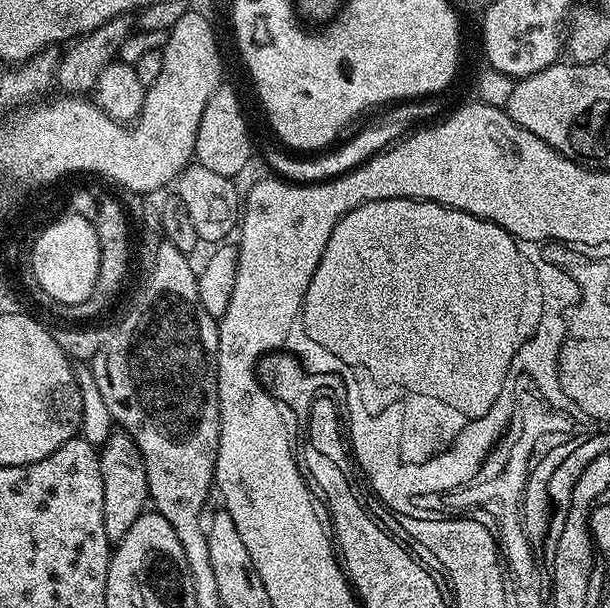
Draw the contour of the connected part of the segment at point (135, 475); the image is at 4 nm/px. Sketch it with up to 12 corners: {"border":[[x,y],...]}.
{"border":[[119,429],[99,448],[102,525],[118,541],[149,506],[146,465]]}

